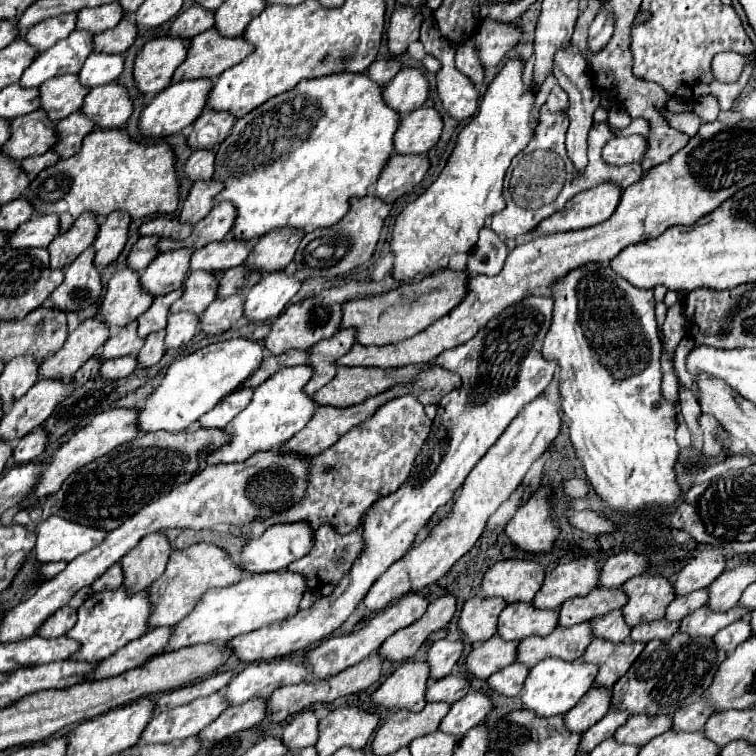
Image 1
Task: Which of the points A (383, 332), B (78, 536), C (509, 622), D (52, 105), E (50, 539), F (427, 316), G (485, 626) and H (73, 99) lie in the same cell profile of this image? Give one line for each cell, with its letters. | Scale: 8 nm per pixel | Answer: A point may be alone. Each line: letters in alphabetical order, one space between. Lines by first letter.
A F
B E
C
D H
G

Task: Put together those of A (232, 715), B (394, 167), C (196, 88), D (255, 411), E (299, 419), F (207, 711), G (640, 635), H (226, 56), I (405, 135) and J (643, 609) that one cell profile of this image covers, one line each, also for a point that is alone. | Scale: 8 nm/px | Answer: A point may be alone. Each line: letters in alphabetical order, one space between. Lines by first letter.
A
B
C
D E
F
G
H
I
J

